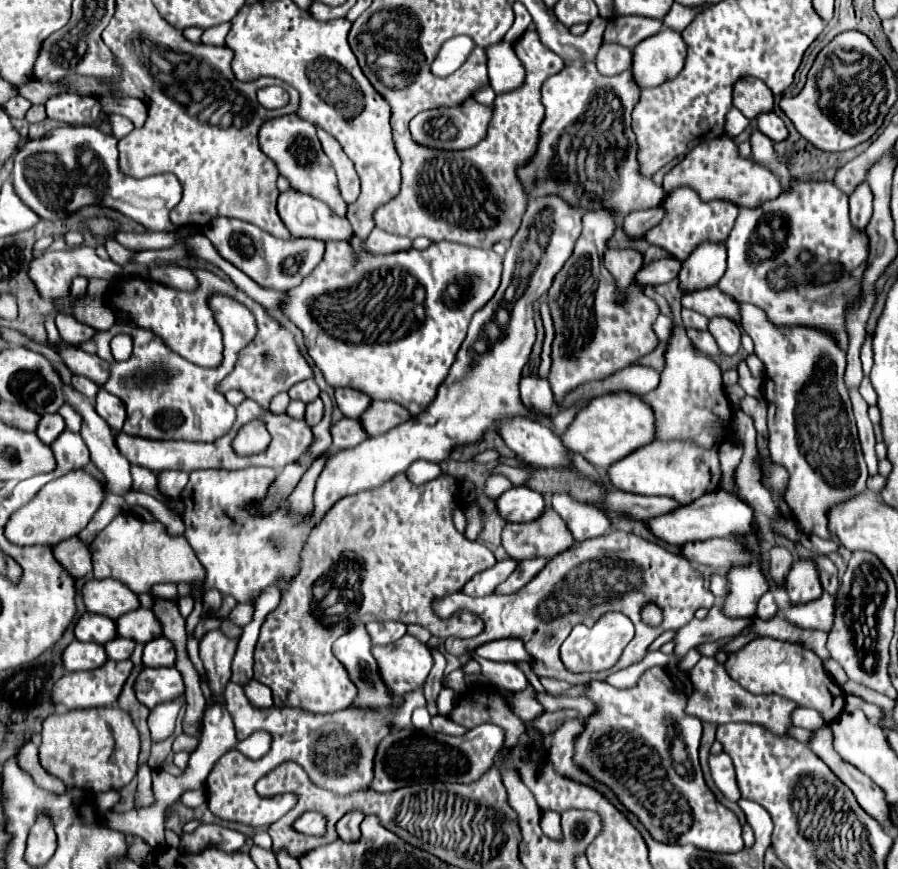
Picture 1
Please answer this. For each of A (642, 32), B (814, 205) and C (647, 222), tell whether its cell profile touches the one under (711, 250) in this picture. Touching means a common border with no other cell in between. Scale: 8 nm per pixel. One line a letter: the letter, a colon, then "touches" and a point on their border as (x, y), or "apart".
A: apart
B: touches (726, 264)
C: apart

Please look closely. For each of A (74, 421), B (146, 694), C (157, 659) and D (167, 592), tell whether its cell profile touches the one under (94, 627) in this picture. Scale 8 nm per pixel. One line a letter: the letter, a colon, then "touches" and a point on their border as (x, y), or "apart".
A: apart
B: apart
C: apart
D: apart

